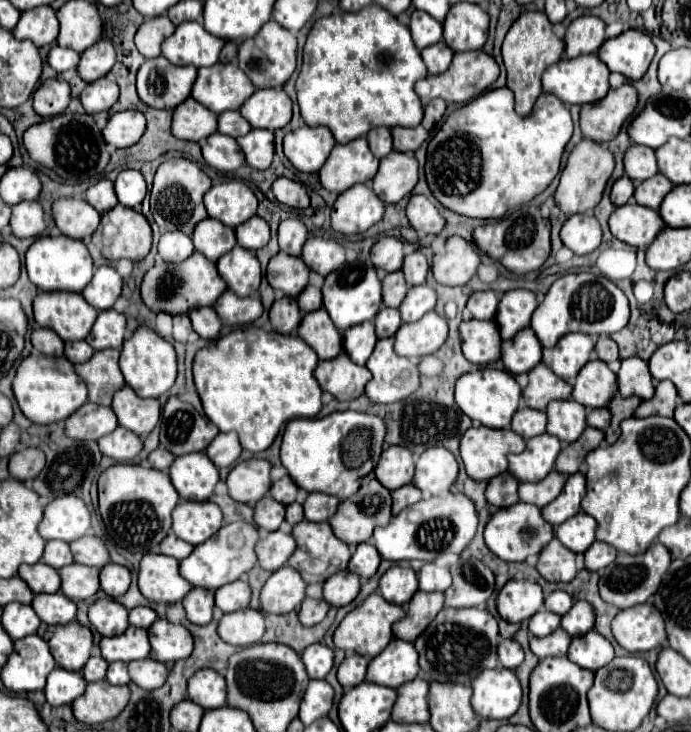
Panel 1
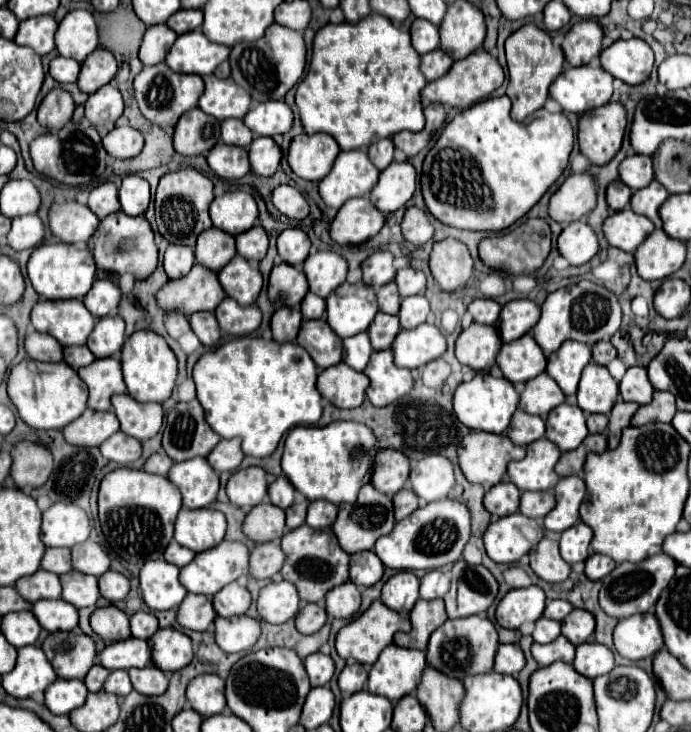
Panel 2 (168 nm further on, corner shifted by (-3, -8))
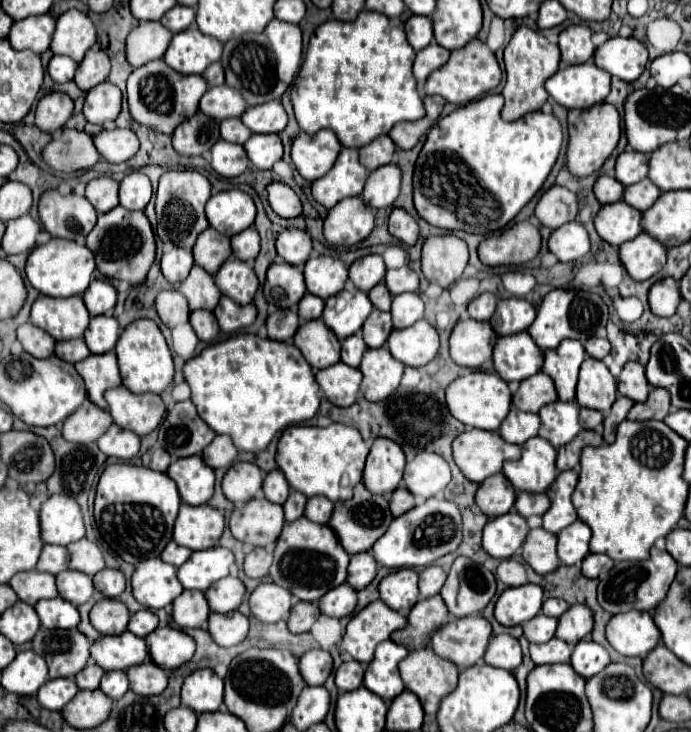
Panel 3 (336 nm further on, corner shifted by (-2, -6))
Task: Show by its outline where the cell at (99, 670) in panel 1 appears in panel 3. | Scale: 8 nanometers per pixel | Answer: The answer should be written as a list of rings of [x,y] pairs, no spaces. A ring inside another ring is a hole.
[[[93,661],[87,663],[87,667],[75,677],[77,681],[77,687],[79,689],[97,689],[99,687],[99,679],[103,677],[103,669],[99,665],[95,665]]]

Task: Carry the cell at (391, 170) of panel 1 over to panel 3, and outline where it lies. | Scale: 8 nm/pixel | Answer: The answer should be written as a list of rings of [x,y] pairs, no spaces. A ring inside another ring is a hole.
[[[389,163],[369,173],[361,197],[371,209],[391,207],[399,195],[399,187],[401,187],[401,169],[395,163]]]

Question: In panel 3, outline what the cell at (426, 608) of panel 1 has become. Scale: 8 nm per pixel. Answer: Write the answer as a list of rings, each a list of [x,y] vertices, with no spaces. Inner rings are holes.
[[[441,595],[421,599],[411,609],[411,613],[407,617],[407,621],[409,621],[407,627],[391,633],[391,641],[407,647],[409,651],[423,649],[429,645],[433,633],[447,623],[447,619],[449,619],[449,611],[447,611],[447,605],[443,603]]]

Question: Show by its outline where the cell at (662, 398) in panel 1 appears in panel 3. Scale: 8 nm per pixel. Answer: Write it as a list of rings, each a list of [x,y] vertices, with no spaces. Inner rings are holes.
[[[651,389],[647,401],[635,403],[627,415],[629,421],[647,421],[647,419],[665,419],[669,415],[669,395],[663,389]]]

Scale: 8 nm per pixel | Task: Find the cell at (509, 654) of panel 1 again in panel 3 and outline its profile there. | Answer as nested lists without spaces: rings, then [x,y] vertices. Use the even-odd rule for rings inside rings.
[[[505,633],[491,637],[483,661],[487,665],[513,671],[521,663],[521,647],[519,647],[519,641],[515,637],[511,637],[511,635],[505,635]]]

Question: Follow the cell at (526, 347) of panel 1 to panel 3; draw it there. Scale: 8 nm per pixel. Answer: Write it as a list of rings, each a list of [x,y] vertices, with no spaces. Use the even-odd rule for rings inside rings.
[[[521,331],[519,335],[499,337],[493,351],[493,361],[495,371],[505,381],[523,381],[541,371],[543,351],[535,345],[527,331]]]

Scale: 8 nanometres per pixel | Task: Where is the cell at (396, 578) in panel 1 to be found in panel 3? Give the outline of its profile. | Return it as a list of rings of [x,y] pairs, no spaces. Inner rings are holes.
[[[399,569],[389,573],[379,583],[379,595],[387,607],[405,615],[419,599],[417,573],[413,569]]]

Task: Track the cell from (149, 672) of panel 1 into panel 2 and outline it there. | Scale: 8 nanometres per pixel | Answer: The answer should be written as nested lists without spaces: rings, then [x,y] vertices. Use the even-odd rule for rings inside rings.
[[[154,665],[144,667],[144,669],[130,669],[130,681],[134,685],[134,689],[142,695],[160,695],[168,689],[168,675],[160,669],[156,669]]]

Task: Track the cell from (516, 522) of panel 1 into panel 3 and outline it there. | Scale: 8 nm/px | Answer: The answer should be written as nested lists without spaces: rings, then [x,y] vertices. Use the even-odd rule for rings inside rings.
[[[509,511],[507,515],[495,517],[483,529],[483,549],[497,559],[509,559],[523,545],[529,533],[527,521],[517,513]]]

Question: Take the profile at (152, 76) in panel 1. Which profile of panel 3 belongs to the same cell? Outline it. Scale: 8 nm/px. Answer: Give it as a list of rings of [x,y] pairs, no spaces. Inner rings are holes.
[[[163,59],[135,69],[127,79],[127,103],[131,117],[137,123],[165,135],[171,135],[179,123],[197,113],[199,99],[205,91],[207,81],[201,75],[179,75],[177,71],[171,71],[171,67],[167,67]]]

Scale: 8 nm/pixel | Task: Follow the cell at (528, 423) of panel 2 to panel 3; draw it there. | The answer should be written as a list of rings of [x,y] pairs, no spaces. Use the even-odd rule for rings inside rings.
[[[511,407],[509,415],[505,417],[505,421],[499,427],[499,433],[507,443],[521,445],[527,439],[537,435],[539,425],[541,423],[539,423],[539,417],[535,413],[525,413],[525,411],[519,411],[519,409]]]

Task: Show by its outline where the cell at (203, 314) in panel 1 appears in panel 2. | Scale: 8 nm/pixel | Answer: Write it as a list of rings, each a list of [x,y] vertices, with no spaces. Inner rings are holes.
[[[194,313],[190,317],[192,331],[198,335],[200,343],[206,347],[214,347],[220,339],[220,327],[214,313]]]

